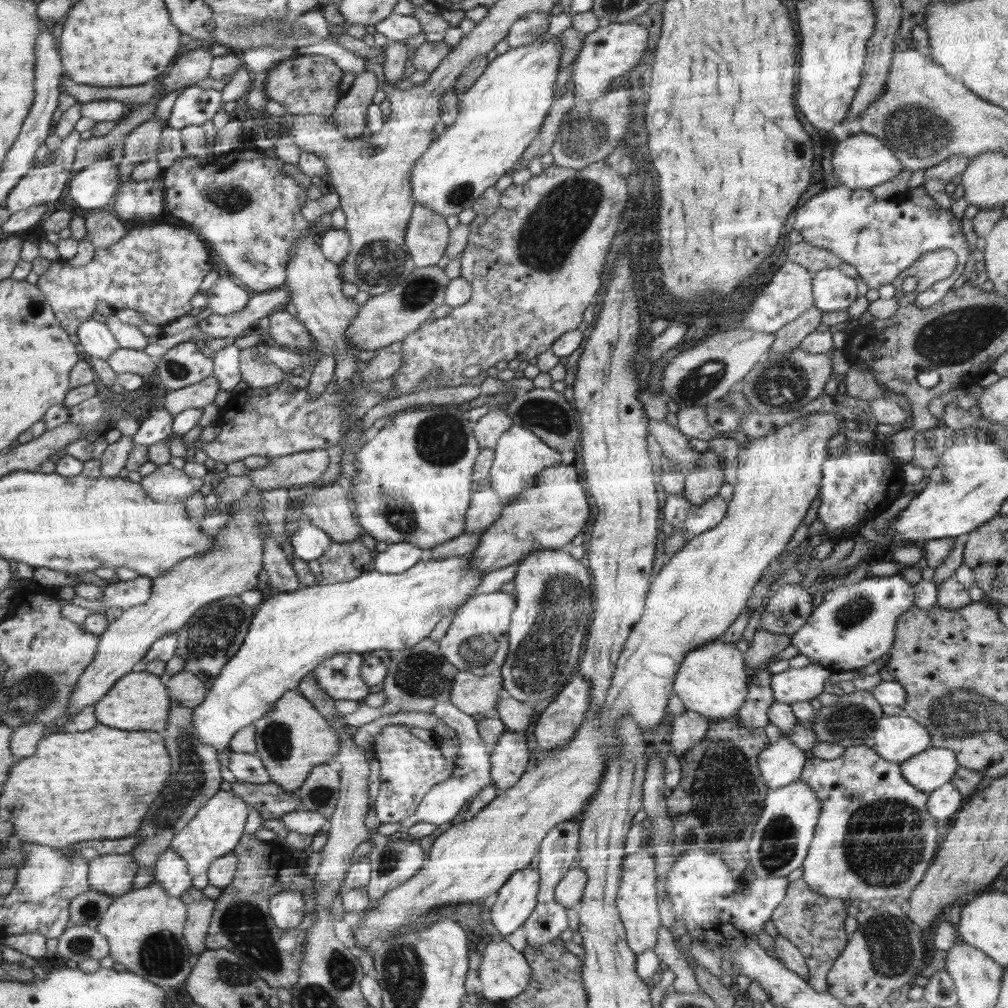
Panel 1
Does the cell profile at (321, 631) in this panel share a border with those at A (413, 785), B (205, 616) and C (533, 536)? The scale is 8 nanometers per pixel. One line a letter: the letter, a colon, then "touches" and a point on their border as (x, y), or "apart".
A: apart
B: touches (240, 644)
C: touches (474, 567)

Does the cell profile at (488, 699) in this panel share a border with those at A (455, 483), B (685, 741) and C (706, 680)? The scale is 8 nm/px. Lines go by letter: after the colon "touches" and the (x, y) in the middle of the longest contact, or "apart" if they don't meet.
A: apart
B: apart
C: apart

